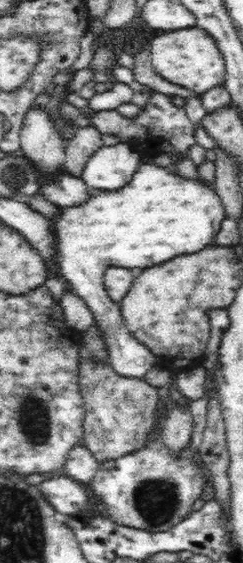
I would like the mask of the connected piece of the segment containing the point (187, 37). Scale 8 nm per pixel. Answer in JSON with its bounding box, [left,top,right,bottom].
[148,25,226,95]

